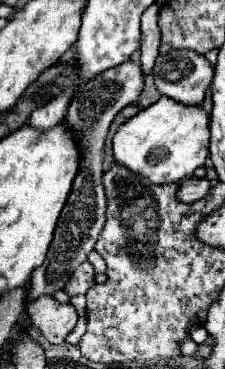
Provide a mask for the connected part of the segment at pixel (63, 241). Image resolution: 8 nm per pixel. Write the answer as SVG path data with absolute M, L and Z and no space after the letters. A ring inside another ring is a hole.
M133 61L121 63L119 67L103 71L103 75L95 75L85 83L81 91L75 93L75 97L69 103L69 109L65 113L65 127L73 135L77 149L81 153L79 157L79 171L73 179L73 187L69 193L69 199L59 215L59 223L55 229L55 237L51 243L51 249L47 253L47 259L41 267L33 271L29 289L27 289L27 303L35 301L41 295L53 295L59 289L65 287L71 273L87 261L89 253L95 251L95 243L99 239L99 233L105 225L105 211L107 211L107 197L103 189L103 159L105 159L105 139L111 121L115 115L137 101L139 93L143 89L143 73L141 67Z

